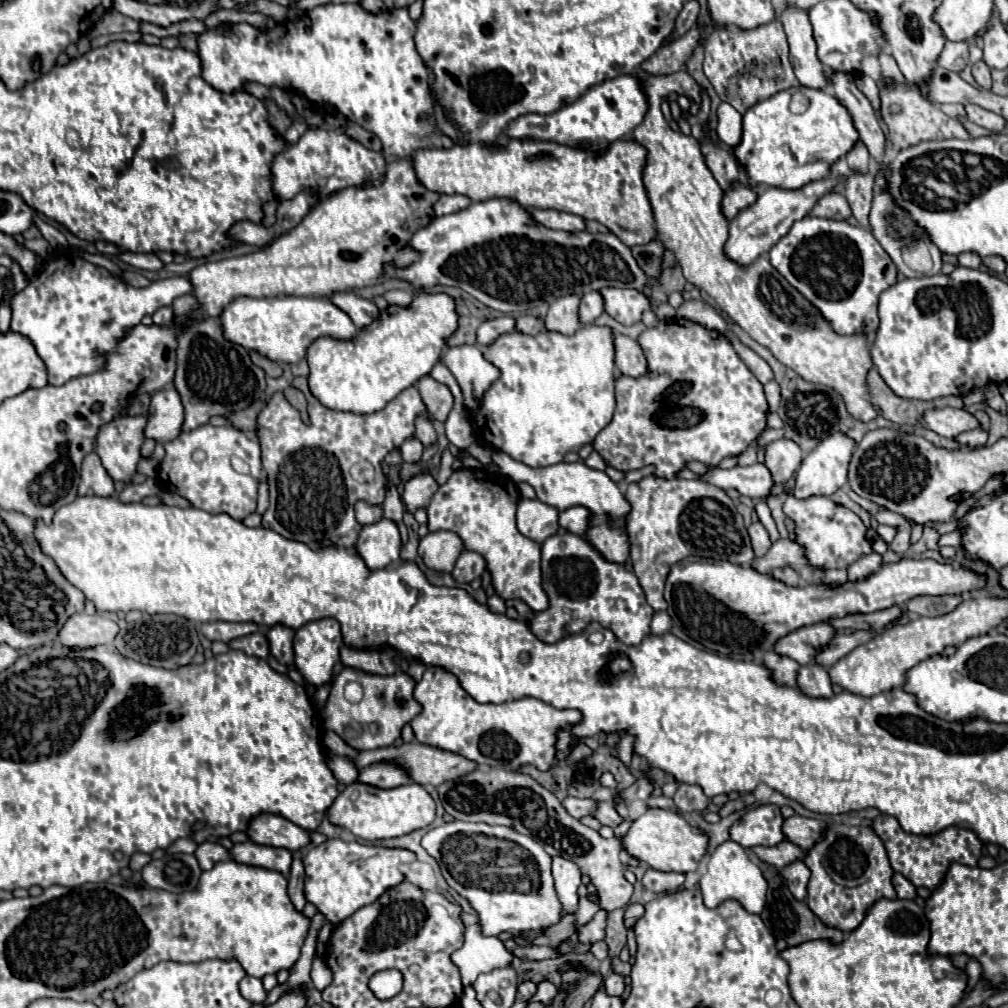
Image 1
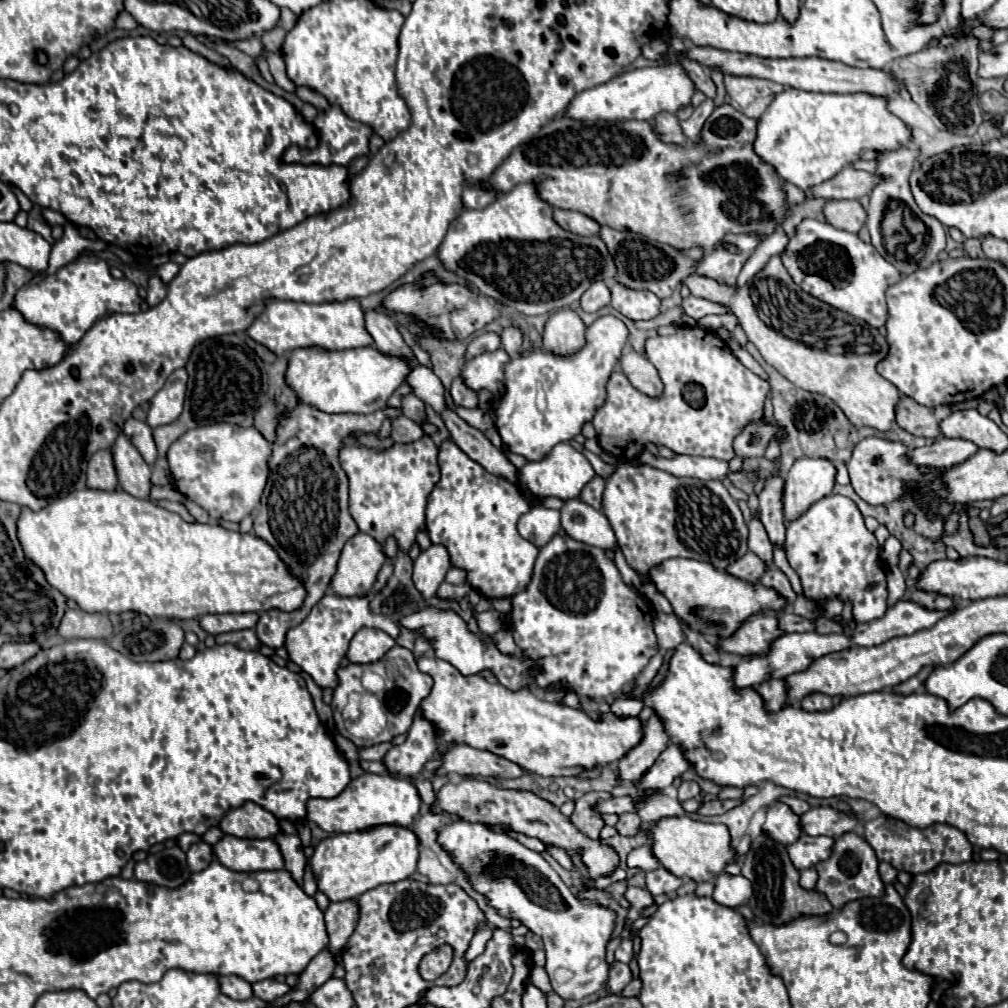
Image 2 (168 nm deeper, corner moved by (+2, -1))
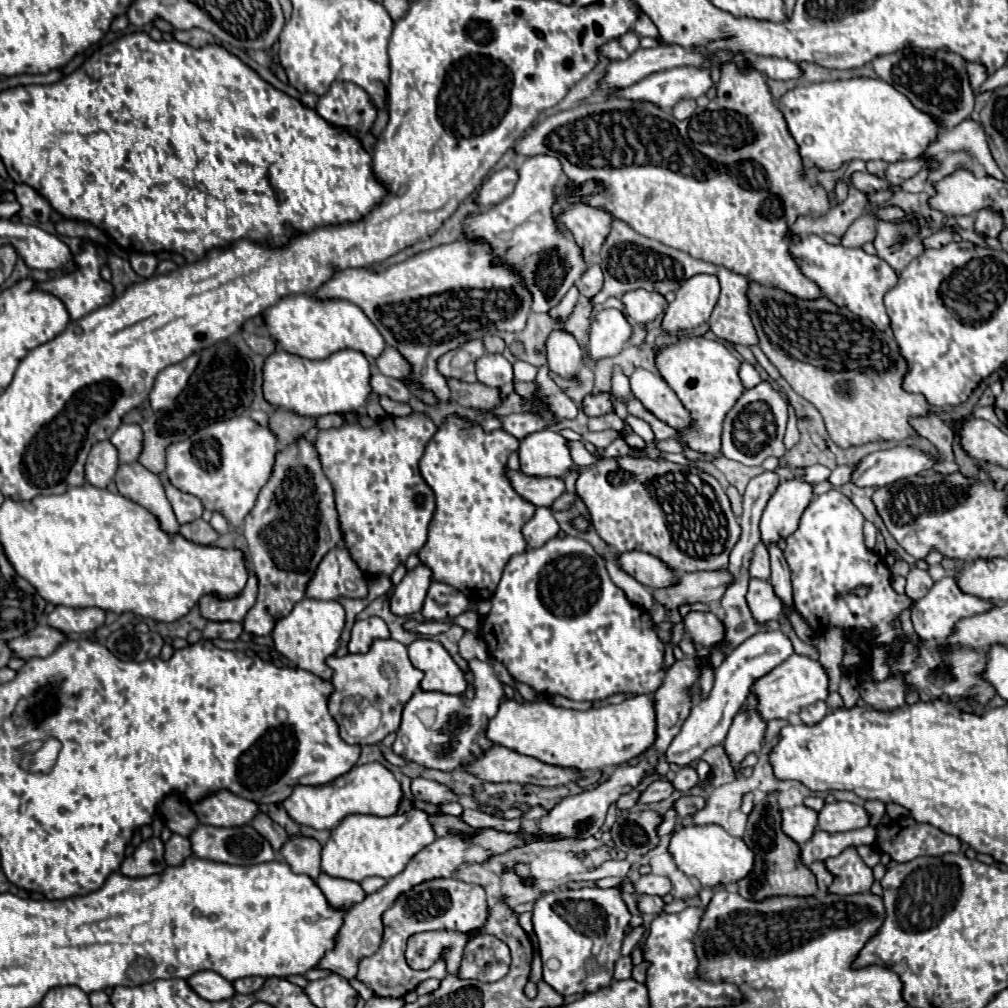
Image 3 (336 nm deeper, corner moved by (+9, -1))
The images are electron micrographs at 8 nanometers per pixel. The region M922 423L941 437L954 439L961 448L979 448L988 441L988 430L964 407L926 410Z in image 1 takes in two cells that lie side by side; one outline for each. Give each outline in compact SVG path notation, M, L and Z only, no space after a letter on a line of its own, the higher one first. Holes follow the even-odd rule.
M940 408L926 410L922 423L941 437L955 439L959 434L982 427L977 417L966 408Z
M979 427L975 430L965 431L954 439L961 448L975 449L980 446L986 446L988 439L988 430Z

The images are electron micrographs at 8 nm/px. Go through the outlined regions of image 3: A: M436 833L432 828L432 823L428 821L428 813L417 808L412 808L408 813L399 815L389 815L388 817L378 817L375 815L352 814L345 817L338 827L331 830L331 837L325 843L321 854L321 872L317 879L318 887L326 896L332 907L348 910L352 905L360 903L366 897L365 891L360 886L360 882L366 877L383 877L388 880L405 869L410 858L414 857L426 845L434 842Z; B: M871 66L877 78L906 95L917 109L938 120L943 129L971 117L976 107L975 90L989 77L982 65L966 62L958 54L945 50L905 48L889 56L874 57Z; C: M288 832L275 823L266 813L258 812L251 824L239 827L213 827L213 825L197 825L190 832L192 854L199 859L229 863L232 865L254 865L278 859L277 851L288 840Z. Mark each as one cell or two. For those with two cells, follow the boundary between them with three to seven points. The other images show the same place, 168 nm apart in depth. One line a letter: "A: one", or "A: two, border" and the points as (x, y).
A: two, border (321, 872), (340, 877), (359, 882)
B: two, border (966, 62), (964, 67), (968, 82), (974, 90)
C: two, border (251, 824), (264, 838), (276, 852)

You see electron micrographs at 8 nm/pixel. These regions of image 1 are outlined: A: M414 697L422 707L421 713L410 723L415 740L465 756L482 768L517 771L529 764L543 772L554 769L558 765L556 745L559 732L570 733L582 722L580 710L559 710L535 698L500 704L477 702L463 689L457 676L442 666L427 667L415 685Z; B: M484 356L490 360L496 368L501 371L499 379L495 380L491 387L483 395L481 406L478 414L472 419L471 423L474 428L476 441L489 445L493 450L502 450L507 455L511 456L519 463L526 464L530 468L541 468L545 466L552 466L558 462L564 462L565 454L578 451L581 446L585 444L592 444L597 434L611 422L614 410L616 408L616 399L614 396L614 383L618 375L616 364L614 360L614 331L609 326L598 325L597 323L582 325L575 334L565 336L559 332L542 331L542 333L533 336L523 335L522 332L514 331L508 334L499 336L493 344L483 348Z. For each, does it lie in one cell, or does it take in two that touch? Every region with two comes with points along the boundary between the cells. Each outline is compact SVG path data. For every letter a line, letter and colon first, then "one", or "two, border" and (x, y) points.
A: one
B: one

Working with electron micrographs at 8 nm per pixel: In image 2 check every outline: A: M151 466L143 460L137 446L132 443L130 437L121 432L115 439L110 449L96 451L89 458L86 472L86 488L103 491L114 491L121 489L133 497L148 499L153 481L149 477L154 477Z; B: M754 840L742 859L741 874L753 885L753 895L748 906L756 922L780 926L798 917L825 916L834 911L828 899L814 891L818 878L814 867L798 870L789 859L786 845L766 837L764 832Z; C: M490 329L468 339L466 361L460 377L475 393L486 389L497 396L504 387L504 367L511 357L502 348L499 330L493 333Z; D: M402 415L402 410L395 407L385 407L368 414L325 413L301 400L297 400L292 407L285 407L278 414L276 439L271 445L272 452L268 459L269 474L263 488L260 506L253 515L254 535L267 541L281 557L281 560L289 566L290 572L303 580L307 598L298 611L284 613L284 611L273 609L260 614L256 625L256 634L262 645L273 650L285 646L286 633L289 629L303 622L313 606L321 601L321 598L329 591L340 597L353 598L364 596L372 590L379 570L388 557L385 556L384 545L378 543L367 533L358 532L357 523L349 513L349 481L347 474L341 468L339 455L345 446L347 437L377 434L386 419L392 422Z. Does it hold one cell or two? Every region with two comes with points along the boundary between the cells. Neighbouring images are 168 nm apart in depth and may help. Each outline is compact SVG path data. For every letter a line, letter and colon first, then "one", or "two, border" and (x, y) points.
A: two, border (110, 449), (114, 469), (119, 488)
B: two, border (800, 870), (798, 879), (800, 885), (803, 888), (813, 890)
C: two, border (501, 348), (483, 351), (466, 360)
D: two, border (357, 532), (342, 546), (336, 562), (336, 570), (330, 580), (330, 590)

